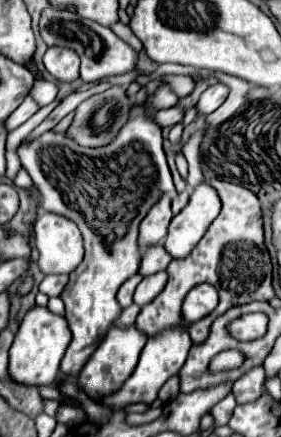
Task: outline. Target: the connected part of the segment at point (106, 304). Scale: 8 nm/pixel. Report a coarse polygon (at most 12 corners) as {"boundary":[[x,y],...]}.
{"boundary":[[139,109],[107,147],[47,131],[17,153],[83,263],[61,293],[77,379],[139,271],[141,219],[175,193]]}

